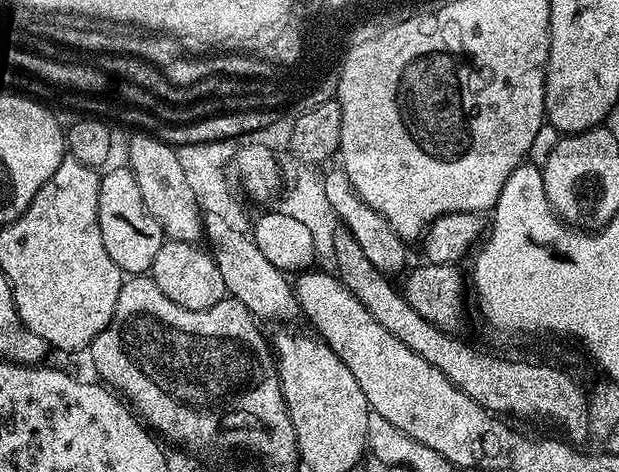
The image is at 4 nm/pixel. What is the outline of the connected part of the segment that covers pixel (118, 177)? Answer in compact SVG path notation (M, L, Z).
M125 166L112 168L110 167L101 176L99 186L99 230L103 234L103 246L107 246L107 254L111 254L111 262L115 262L115 266L119 266L122 273L145 274L152 269L155 254L159 254L167 237L159 226L159 222L155 222L155 218L151 218L147 206L143 206L143 194L139 194L139 182L135 182L133 173Z

